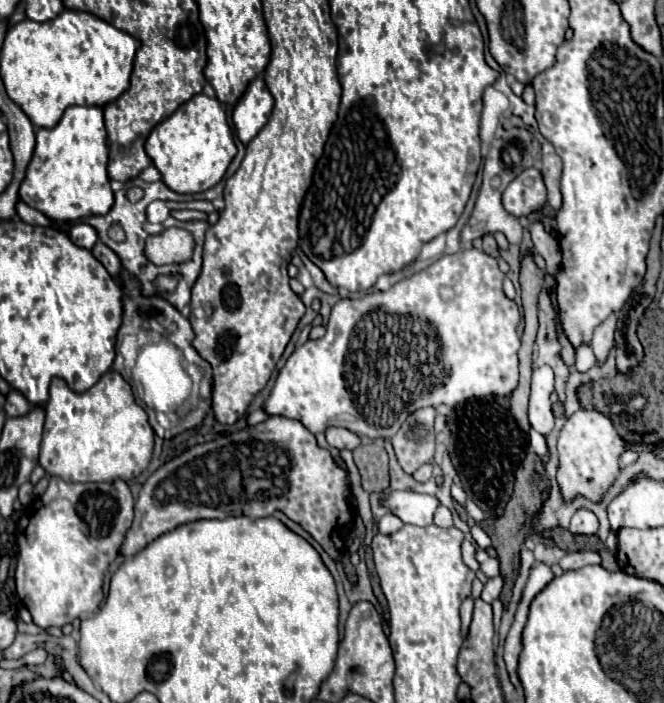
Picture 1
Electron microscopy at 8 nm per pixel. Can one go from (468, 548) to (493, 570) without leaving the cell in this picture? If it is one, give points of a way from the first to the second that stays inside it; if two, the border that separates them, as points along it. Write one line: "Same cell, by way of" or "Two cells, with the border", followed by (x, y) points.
Two cells, with the border (478, 549), (476, 557), (477, 560), (480, 562), (480, 569)

